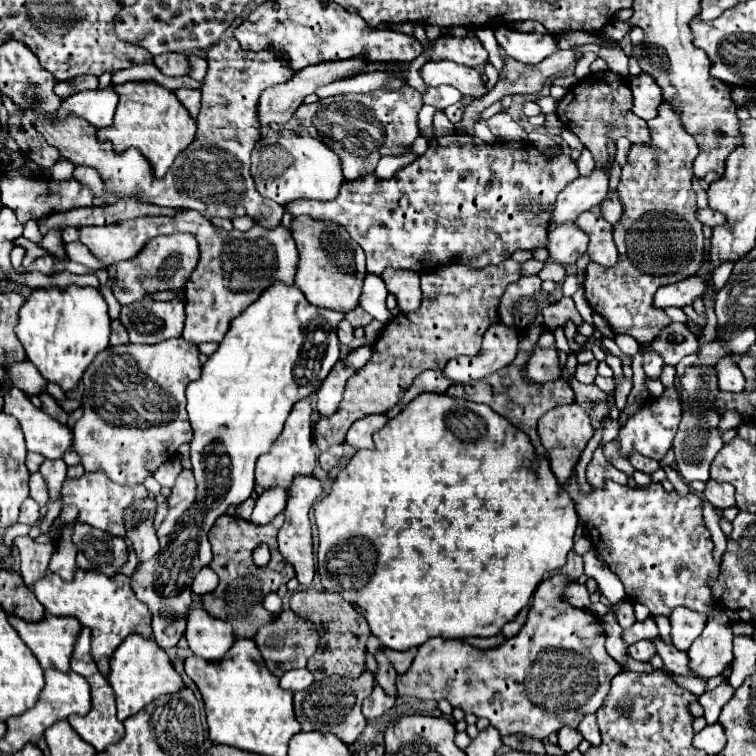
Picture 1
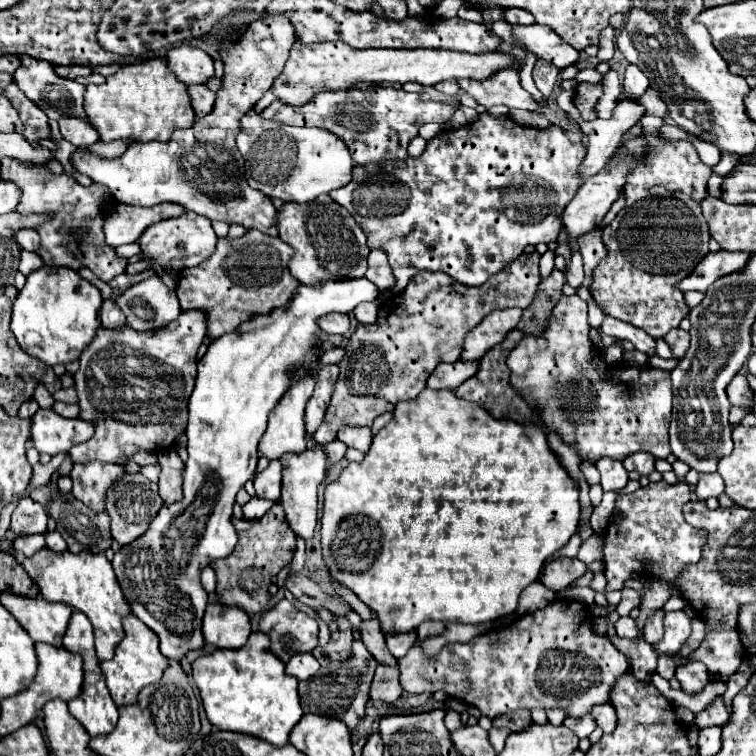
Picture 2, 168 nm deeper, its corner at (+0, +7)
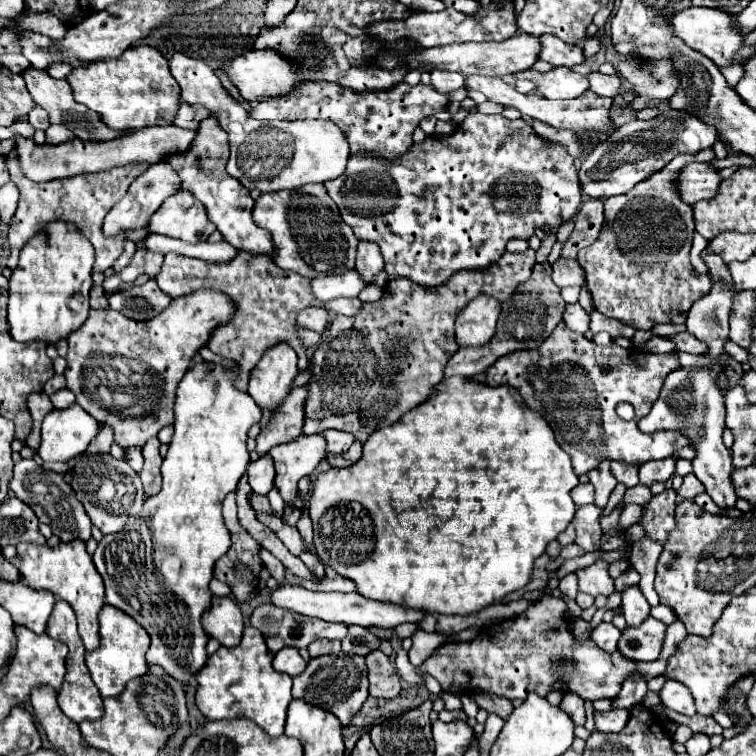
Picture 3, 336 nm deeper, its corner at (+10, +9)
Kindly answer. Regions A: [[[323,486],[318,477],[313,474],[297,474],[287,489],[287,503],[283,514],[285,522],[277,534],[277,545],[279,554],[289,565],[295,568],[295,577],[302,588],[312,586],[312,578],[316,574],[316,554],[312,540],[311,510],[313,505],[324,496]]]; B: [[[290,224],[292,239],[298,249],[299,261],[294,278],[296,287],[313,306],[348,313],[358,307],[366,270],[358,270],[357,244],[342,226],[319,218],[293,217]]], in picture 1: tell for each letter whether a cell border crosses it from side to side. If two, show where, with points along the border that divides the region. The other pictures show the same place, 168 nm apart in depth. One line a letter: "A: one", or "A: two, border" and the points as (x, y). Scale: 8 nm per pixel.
A: one
B: one

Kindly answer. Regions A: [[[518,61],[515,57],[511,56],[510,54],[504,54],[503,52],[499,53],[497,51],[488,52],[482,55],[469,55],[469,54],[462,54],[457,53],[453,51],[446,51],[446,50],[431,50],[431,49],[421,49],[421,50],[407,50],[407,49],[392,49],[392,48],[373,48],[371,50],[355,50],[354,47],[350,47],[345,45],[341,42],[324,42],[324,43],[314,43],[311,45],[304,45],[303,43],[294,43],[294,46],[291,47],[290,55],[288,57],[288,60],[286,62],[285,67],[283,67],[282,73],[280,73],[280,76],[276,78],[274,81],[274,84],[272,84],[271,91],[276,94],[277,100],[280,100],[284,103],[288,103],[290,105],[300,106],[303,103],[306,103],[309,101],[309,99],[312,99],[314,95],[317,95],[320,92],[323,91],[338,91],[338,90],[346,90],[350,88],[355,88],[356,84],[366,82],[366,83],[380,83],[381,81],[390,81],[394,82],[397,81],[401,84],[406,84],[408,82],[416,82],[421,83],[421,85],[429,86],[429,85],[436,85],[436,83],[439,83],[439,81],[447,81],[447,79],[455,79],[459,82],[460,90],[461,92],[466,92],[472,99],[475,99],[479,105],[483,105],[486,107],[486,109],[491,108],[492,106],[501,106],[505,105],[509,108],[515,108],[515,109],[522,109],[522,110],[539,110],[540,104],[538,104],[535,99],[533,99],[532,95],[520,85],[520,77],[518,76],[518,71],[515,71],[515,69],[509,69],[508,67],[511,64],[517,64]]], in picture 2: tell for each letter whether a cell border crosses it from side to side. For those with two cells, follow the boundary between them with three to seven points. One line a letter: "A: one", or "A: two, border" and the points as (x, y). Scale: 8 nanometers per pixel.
A: two, border (507, 68), (498, 69), (480, 79), (464, 77), (457, 80)

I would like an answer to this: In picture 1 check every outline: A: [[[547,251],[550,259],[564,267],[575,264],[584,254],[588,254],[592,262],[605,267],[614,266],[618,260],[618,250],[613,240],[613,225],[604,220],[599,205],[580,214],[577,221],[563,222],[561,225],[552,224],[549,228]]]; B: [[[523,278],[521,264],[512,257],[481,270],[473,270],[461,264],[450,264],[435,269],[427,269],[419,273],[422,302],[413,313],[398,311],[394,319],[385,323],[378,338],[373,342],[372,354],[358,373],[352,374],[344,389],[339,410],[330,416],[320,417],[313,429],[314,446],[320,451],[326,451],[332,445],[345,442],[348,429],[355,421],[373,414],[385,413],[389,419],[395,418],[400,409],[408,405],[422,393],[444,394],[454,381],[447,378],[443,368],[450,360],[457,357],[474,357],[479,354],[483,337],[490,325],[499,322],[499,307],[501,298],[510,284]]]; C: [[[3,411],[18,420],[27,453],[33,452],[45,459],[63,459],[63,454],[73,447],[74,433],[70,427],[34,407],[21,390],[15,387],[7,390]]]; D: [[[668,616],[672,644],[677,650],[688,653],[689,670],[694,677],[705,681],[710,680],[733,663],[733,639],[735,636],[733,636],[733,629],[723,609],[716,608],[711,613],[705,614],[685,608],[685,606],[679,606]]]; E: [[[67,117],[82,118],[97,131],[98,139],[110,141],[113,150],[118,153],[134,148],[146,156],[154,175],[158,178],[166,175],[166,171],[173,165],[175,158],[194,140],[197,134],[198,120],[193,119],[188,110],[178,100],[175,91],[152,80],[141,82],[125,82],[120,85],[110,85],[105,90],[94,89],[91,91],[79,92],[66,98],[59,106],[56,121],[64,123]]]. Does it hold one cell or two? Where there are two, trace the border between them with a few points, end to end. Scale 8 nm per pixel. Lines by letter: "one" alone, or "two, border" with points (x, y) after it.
A: two, border (577, 221), (577, 225), (588, 237), (586, 253)
B: two, border (442, 371), (439, 368), (425, 369), (403, 393), (400, 400), (384, 412)
C: one
D: two, border (709, 614), (701, 633), (691, 643), (687, 651)
E: two, border (113, 85), (113, 91), (118, 99), (112, 122), (97, 131)

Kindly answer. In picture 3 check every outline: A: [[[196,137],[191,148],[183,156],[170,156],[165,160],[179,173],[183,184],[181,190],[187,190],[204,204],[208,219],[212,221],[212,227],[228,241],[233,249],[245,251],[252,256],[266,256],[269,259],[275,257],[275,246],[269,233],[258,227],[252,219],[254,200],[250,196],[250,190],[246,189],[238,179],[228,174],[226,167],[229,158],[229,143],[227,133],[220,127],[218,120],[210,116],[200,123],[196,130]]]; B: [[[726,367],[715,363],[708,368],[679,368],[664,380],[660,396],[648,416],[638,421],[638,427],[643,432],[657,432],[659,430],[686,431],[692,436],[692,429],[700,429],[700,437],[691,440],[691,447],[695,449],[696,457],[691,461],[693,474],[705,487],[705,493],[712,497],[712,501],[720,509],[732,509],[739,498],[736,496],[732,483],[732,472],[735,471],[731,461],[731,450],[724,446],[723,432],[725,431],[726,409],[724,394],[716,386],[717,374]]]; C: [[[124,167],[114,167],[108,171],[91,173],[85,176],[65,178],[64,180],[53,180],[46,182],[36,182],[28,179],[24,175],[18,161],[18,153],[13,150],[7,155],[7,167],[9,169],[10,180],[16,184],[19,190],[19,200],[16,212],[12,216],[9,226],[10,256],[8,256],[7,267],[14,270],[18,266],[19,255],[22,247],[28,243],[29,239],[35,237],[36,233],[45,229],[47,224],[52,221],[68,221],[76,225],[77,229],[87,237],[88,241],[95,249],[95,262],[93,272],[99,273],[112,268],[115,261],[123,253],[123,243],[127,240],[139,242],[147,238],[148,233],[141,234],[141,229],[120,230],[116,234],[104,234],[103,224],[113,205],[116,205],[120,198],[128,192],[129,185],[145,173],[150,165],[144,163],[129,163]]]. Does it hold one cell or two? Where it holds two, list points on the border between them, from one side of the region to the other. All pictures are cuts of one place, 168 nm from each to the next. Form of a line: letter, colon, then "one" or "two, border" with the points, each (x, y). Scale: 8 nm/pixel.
A: one
B: one
C: one

